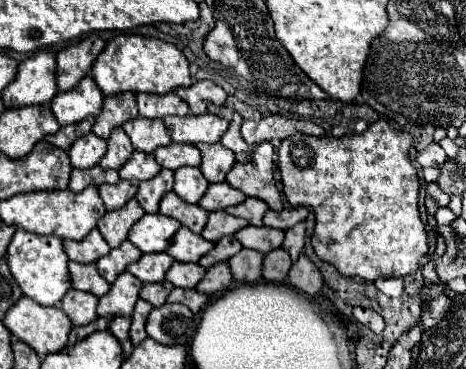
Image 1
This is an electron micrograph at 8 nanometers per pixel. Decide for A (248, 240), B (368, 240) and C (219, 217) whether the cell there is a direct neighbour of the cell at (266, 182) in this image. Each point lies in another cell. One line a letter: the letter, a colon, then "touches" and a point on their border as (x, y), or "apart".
A: apart
B: touches (275, 156)
C: apart

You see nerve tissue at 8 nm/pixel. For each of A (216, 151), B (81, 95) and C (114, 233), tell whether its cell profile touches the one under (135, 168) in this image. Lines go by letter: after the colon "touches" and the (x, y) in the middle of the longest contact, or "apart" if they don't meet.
A: apart
B: apart
C: apart

